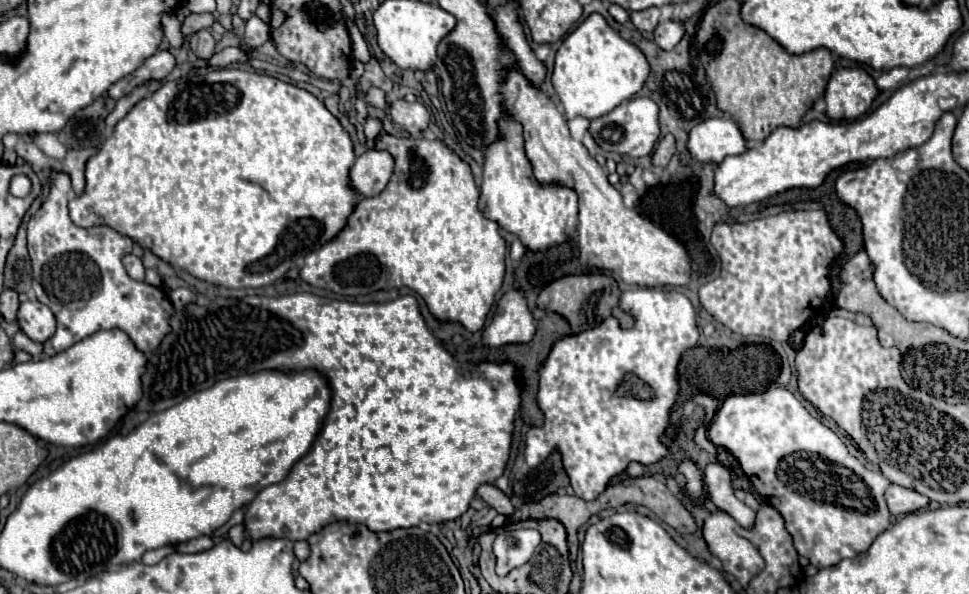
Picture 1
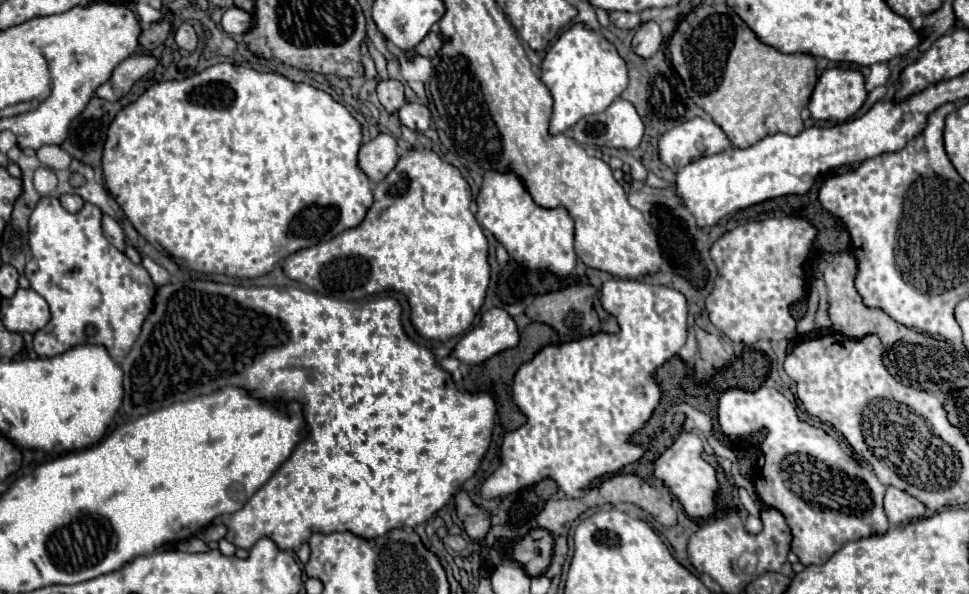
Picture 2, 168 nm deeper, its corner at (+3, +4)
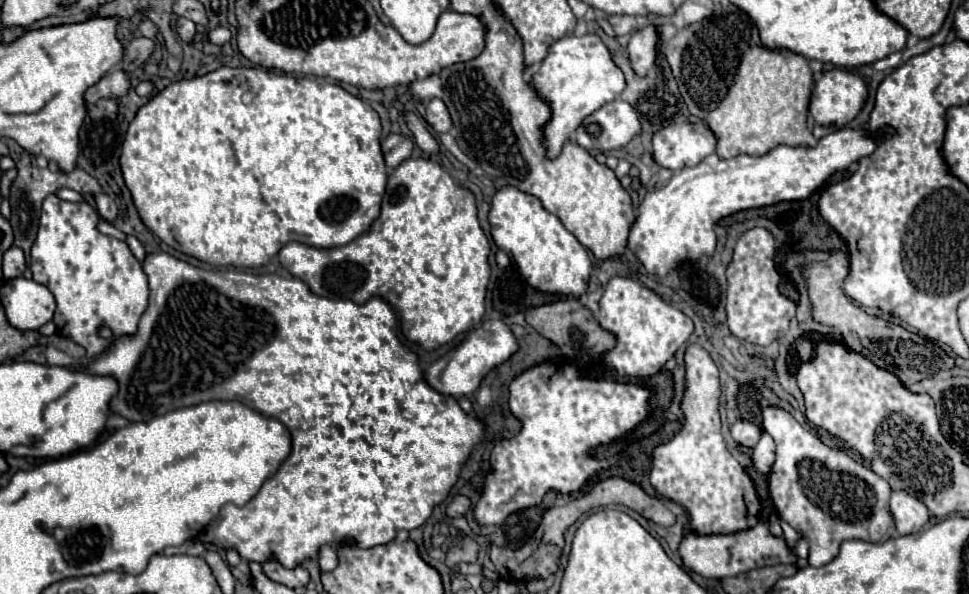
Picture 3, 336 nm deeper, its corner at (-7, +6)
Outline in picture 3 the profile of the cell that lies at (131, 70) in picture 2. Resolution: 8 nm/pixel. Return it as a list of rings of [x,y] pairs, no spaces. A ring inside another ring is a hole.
[[[115,66],[85,92],[85,104],[89,106],[99,98],[119,98],[127,94],[127,90],[129,90],[129,76],[119,66]]]

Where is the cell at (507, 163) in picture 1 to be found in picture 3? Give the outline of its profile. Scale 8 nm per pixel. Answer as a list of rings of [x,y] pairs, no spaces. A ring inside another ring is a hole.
[[[513,186],[501,188],[491,202],[489,224],[493,242],[511,256],[529,286],[539,292],[565,294],[573,298],[587,292],[593,266],[585,246],[561,224],[555,214],[547,212],[535,196],[529,196]]]

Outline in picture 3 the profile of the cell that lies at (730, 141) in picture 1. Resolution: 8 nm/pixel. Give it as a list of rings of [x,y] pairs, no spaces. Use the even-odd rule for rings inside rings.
[[[705,122],[671,124],[653,134],[653,160],[669,170],[695,166],[715,152],[715,136]]]

